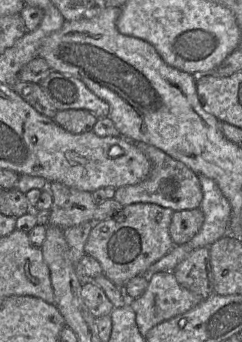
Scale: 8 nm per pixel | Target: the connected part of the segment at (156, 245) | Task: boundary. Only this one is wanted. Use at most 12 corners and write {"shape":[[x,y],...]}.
{"shape":[[133,203],[84,252],[123,290],[167,254],[173,210]]}

